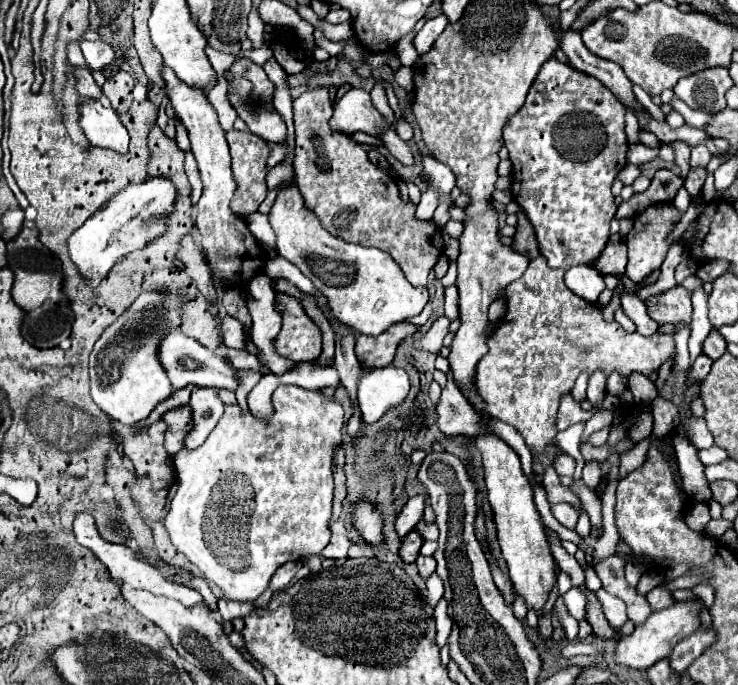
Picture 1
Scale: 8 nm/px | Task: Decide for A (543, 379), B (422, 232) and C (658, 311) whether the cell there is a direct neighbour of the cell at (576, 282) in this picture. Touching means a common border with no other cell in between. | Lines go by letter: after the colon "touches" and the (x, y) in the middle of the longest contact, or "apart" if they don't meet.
A: touches (575, 293)
B: apart
C: apart

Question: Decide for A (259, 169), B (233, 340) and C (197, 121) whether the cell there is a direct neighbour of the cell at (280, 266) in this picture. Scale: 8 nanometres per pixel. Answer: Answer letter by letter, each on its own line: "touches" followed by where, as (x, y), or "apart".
A: apart
B: apart
C: touches (262, 265)

